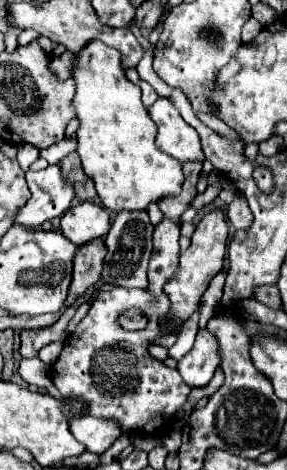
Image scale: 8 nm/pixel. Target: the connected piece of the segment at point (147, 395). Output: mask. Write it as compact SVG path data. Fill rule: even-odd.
M163 218L155 226L153 234L153 254L147 270L149 292L139 288L115 288L111 292L101 292L91 304L87 316L77 324L73 334L67 336L63 350L51 368L51 380L63 396L81 398L89 416L111 420L121 428L121 432L161 438L169 432L169 422L191 392L175 368L165 366L149 354L149 344L153 344L153 340L173 334L173 328L161 324L161 318L167 316L165 312L169 312L171 306L163 288L177 274L177 268L179 226L173 220ZM129 308L139 308L149 318L149 326L137 331L123 330L119 316Z

